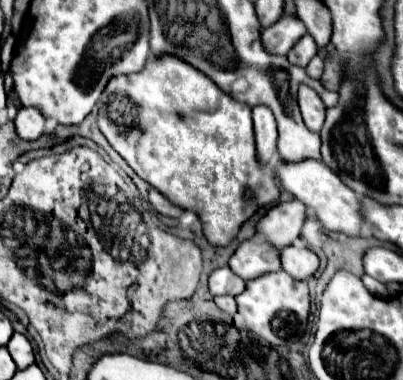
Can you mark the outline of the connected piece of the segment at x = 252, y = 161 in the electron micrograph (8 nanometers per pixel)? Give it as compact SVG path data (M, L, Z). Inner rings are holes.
M162 54L162 56L152 56L152 60L144 66L144 70L136 72L136 74L118 74L118 76L112 76L106 84L106 90L104 90L104 96L106 96L106 110L108 112L102 112L100 114L100 132L106 136L106 140L110 142L110 146L126 160L126 164L142 178L146 180L150 186L158 188L160 192L164 192L164 196L174 202L176 206L182 206L186 210L194 210L198 212L200 220L202 220L202 226L204 226L204 234L208 238L210 244L214 246L226 246L230 244L230 240L236 236L240 224L244 220L248 220L258 208L266 206L266 204L274 204L278 202L278 194L280 190L278 188L272 188L272 180L260 172L260 166L258 166L258 160L256 160L256 146L254 146L254 130L252 130L252 118L250 118L250 106L230 98L226 92L222 92L204 72L196 70L194 66L190 66L188 62L182 62L180 58L172 56L172 54Z

